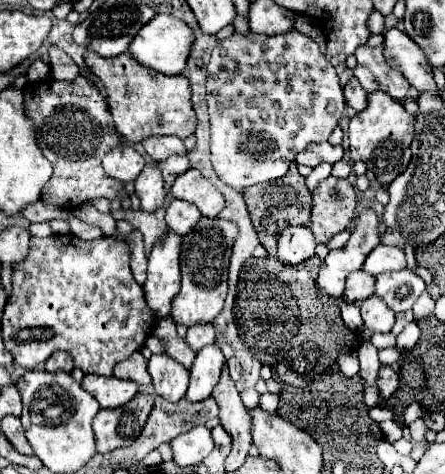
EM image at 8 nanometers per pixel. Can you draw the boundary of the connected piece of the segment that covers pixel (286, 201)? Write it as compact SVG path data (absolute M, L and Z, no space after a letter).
M291 163L291 169L283 179L263 185L253 185L251 189L243 191L243 197L253 227L259 235L259 241L271 257L275 257L277 253L277 241L283 229L287 229L289 225L309 225L311 221L311 193L305 187L305 177L301 177L297 171L297 163Z

